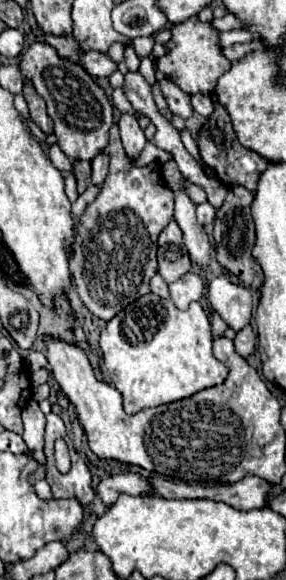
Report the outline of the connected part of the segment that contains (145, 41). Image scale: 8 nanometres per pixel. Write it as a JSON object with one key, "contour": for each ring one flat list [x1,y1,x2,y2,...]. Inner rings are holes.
{"contour":[[141,36,141,38,135,38,135,40,131,42,131,46,135,48,135,52,137,52,139,58,147,58,147,56,151,56,153,44,155,44,155,40,153,40,151,36]]}

